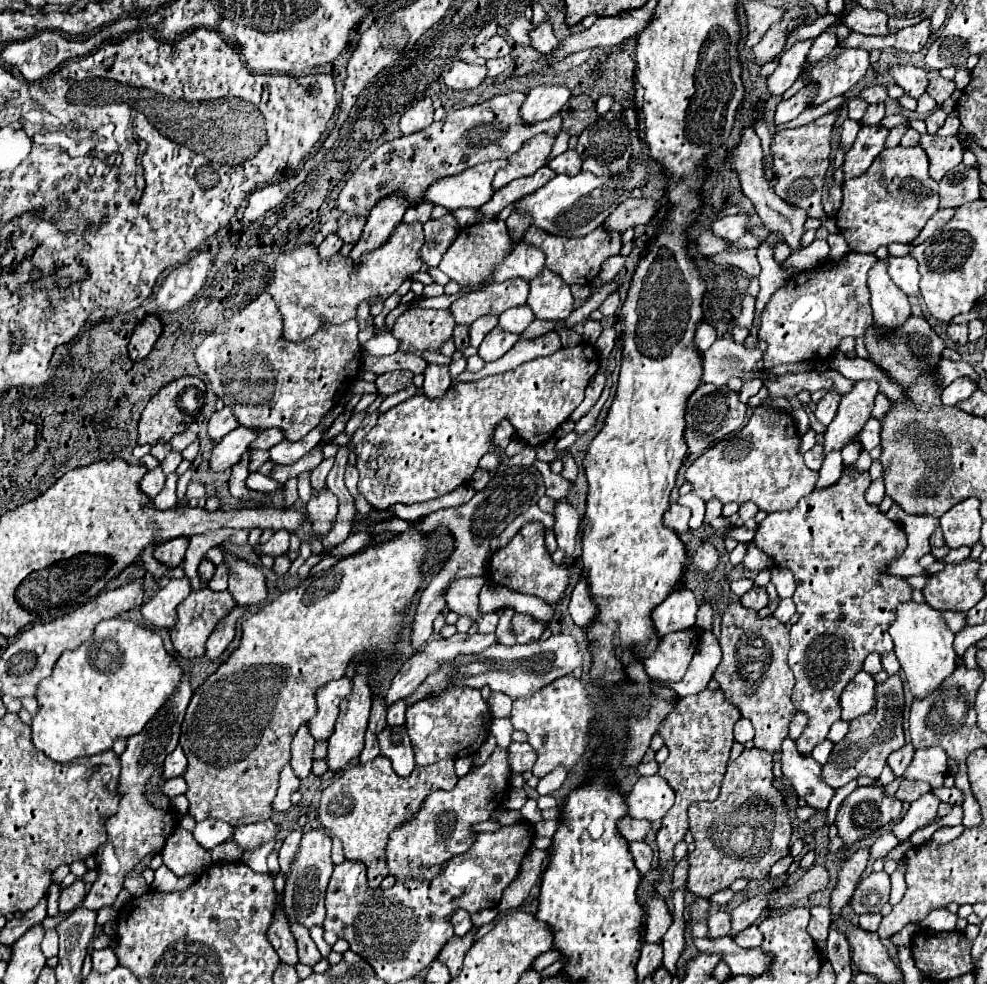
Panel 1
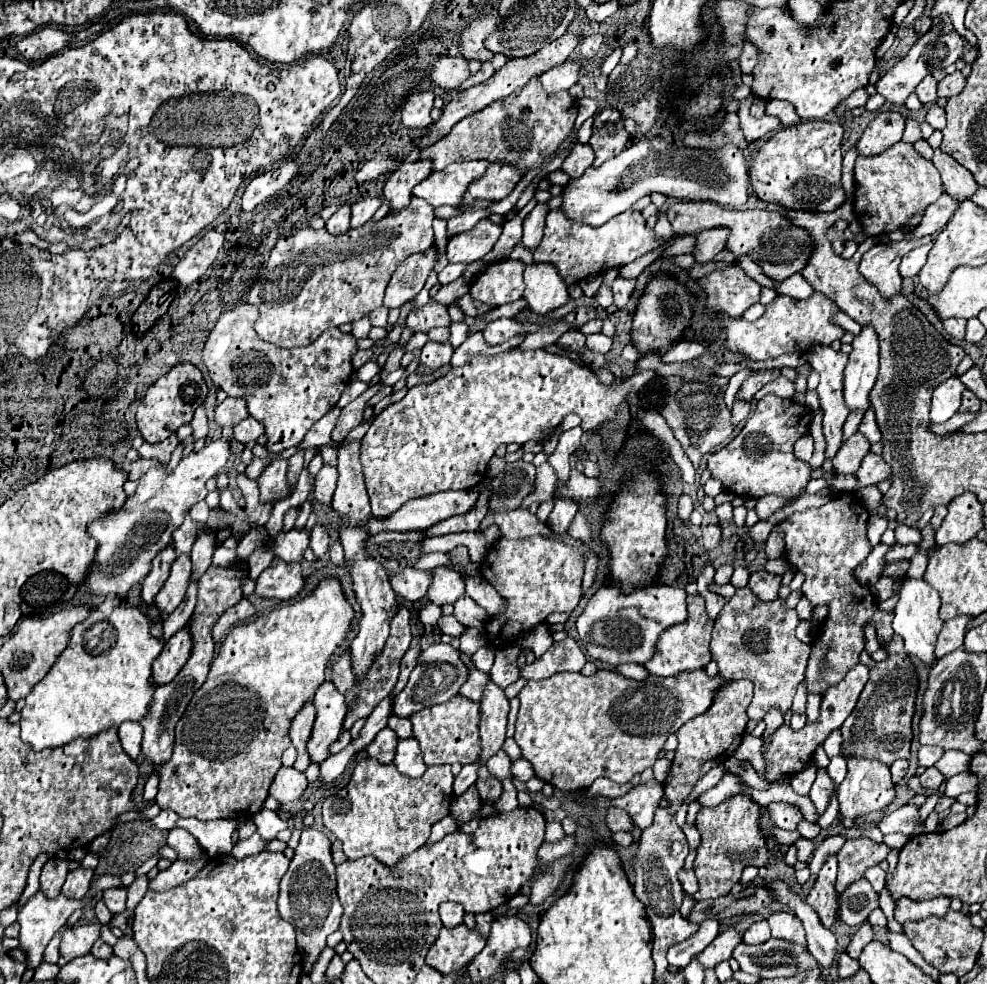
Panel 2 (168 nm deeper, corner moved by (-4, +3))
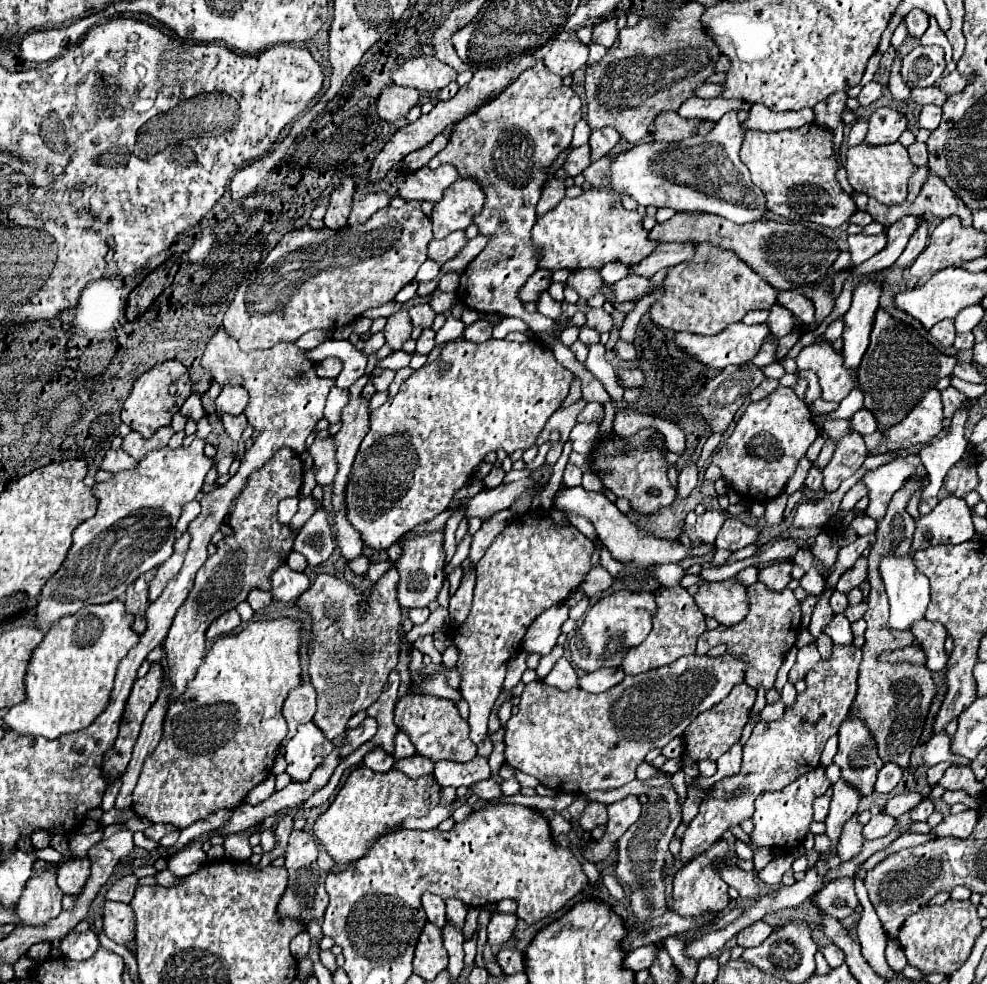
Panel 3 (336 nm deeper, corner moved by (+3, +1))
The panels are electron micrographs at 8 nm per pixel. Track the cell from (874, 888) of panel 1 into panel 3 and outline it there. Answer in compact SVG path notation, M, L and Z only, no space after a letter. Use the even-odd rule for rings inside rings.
M837 879L825 885L815 897L813 897L815 907L833 917L833 919L845 919L851 913L855 913L859 899L853 891L853 879Z

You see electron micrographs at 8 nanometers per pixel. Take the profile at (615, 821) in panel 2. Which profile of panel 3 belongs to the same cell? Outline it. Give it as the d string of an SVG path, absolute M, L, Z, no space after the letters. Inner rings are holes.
M589 803L579 817L579 825L585 831L591 831L593 827L605 825L605 823L607 823L607 807L603 803Z

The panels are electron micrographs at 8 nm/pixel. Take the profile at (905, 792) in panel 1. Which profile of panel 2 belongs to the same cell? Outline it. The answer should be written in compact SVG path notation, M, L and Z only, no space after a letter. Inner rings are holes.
M932 767L932 769L926 769L926 771L920 775L920 785L922 785L924 789L938 789L938 785L942 783L942 779L944 779L944 775L942 775L936 767Z

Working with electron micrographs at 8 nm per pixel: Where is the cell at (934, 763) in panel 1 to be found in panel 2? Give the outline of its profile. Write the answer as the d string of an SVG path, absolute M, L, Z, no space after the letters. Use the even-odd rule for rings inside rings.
M922 745L918 749L918 763L920 767L934 767L936 761L942 757L942 749L940 747L932 747L932 745Z

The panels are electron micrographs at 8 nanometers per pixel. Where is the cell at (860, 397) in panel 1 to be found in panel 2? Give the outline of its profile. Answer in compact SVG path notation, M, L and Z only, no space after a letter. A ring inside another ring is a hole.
M864 327L862 333L852 341L850 361L844 371L844 401L852 413L870 409L870 391L878 381L878 371L878 337L872 327Z

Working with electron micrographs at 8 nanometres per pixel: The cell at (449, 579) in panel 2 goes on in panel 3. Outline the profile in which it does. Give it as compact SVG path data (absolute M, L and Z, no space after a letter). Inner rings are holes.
M433 531L427 535L415 535L411 539L401 541L401 555L395 561L395 567L399 571L399 585L397 585L397 597L399 605L403 609L415 609L415 607L427 607L431 601L437 599L437 593L443 585L443 531Z

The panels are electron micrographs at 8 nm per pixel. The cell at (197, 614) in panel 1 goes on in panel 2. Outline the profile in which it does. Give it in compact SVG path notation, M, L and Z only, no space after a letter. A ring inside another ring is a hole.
M190 621L172 635L172 639L164 645L162 653L154 661L152 667L152 681L156 685L170 683L178 671L184 667L186 659L190 657L192 651L192 635L190 635Z

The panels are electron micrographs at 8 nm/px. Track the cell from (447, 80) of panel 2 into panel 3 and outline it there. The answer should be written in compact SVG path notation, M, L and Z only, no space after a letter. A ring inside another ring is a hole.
M413 57L403 61L393 73L395 85L413 87L419 91L439 91L457 79L457 71L435 57Z

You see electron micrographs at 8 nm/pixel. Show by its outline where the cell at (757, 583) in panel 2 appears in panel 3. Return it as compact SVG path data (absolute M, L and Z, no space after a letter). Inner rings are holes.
M777 561L777 563L771 563L769 567L761 569L759 581L763 581L771 591L781 591L791 581L791 569L793 569L793 561Z

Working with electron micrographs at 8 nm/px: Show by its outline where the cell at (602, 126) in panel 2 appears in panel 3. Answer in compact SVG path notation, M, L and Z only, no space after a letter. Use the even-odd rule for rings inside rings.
M603 127L603 129L595 129L591 133L591 139L589 139L589 145L591 145L591 157L593 161L605 157L607 153L611 153L611 149L619 143L621 135L611 129L611 127Z

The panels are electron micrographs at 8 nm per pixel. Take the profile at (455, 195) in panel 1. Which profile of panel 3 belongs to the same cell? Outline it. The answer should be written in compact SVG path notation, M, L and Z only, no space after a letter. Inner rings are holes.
M427 165L423 169L417 169L415 173L409 173L401 187L399 187L399 197L405 201L417 199L417 201L431 201L437 203L443 197L443 191L447 185L457 181L457 169L453 165L441 165L437 169L429 169Z

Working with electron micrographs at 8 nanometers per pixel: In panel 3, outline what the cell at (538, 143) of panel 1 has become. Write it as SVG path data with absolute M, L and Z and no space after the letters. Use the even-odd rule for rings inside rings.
M455 181L451 187L447 187L447 193L443 193L441 201L437 201L433 207L433 213L429 217L433 223L433 235L437 239L443 239L451 231L467 229L473 223L473 215L481 211L483 203L483 191L477 181Z

